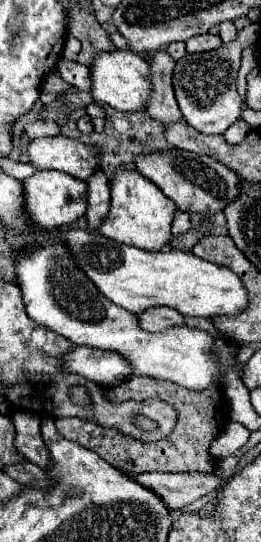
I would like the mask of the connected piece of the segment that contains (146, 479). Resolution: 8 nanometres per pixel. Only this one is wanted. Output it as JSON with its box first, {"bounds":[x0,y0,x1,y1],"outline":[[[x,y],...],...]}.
{"bounds":[130,466,224,510],"outline":[[[218,466],[216,470],[212,470],[212,474],[164,474],[164,472],[146,472],[146,474],[130,474],[136,482],[140,482],[142,486],[154,490],[164,502],[168,508],[172,510],[178,510],[178,508],[184,508],[192,502],[196,502],[198,498],[206,496],[206,494],[212,494],[216,488],[220,488],[224,484],[224,478],[218,474]]]}

